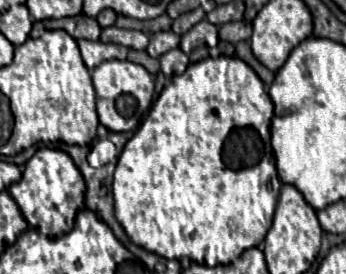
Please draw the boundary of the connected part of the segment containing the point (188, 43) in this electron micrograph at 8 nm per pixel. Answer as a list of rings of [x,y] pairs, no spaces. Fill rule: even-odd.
[[[202,20],[193,29],[181,36],[179,48],[184,53],[189,54],[196,47],[205,44],[207,47],[218,45],[218,29],[207,20]]]

